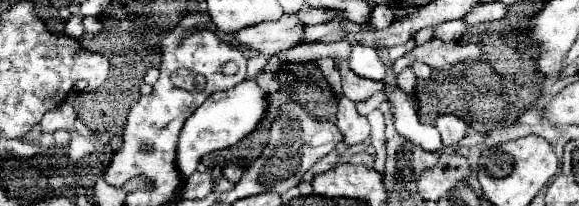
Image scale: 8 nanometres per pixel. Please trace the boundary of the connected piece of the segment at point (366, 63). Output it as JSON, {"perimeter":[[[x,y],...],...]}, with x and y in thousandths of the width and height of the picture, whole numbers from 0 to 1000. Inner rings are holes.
{"perimeter":[[[613,214],[603,262],[603,330],[606,330],[606,350],[613,350],[623,379],[661,398],[668,369],[672,311],[651,262],[648,233]]]}

